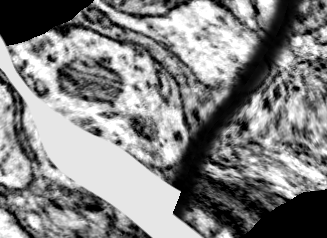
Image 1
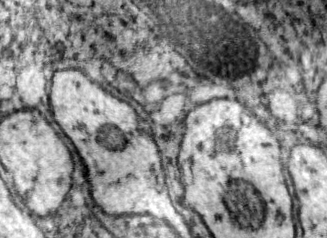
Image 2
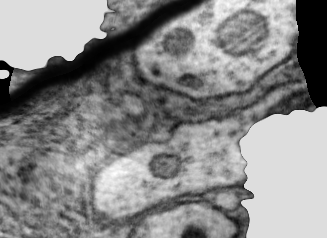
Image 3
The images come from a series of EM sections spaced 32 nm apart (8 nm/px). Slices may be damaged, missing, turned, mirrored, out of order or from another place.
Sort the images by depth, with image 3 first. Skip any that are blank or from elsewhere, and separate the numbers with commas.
3, 1, 2

